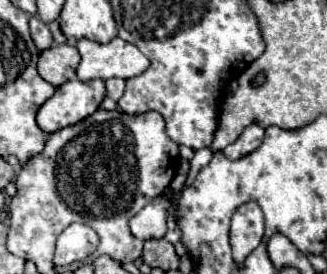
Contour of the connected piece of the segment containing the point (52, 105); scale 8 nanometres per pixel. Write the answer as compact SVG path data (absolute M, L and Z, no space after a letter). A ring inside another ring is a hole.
M77 78L67 80L65 84L61 84L55 94L39 108L37 112L37 124L45 134L53 134L65 126L77 124L81 120L85 120L87 116L91 116L103 102L105 98L105 82L103 80L89 80L89 82L81 82Z

